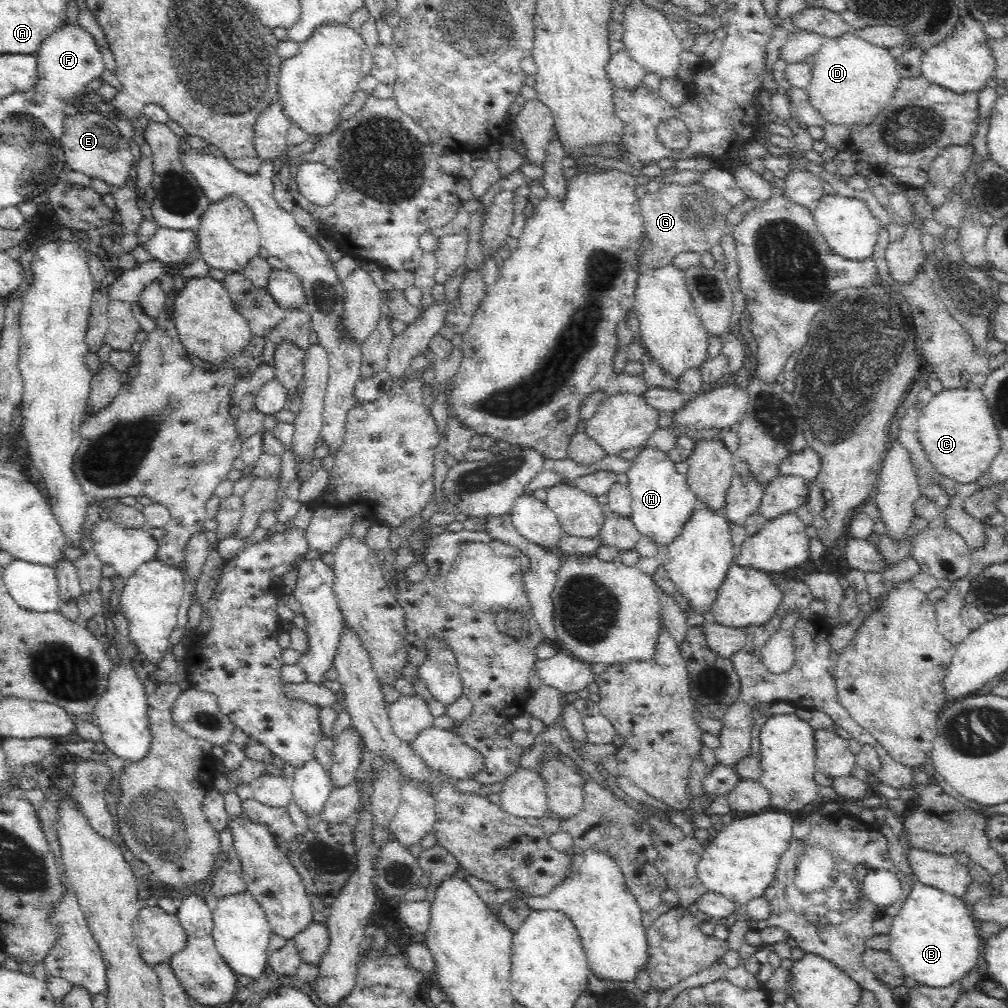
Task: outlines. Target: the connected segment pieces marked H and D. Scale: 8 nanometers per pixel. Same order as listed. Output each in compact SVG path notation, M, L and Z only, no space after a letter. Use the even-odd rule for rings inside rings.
M645 443L641 447L630 468L625 470L631 494L630 517L641 535L648 536L661 546L680 534L698 498L688 486L686 476L677 472L672 458L656 446Z
M844 32L839 38L827 39L814 56L811 66L812 80L806 88L810 104L822 113L826 121L847 127L870 124L900 86L896 58L890 50L850 32Z

